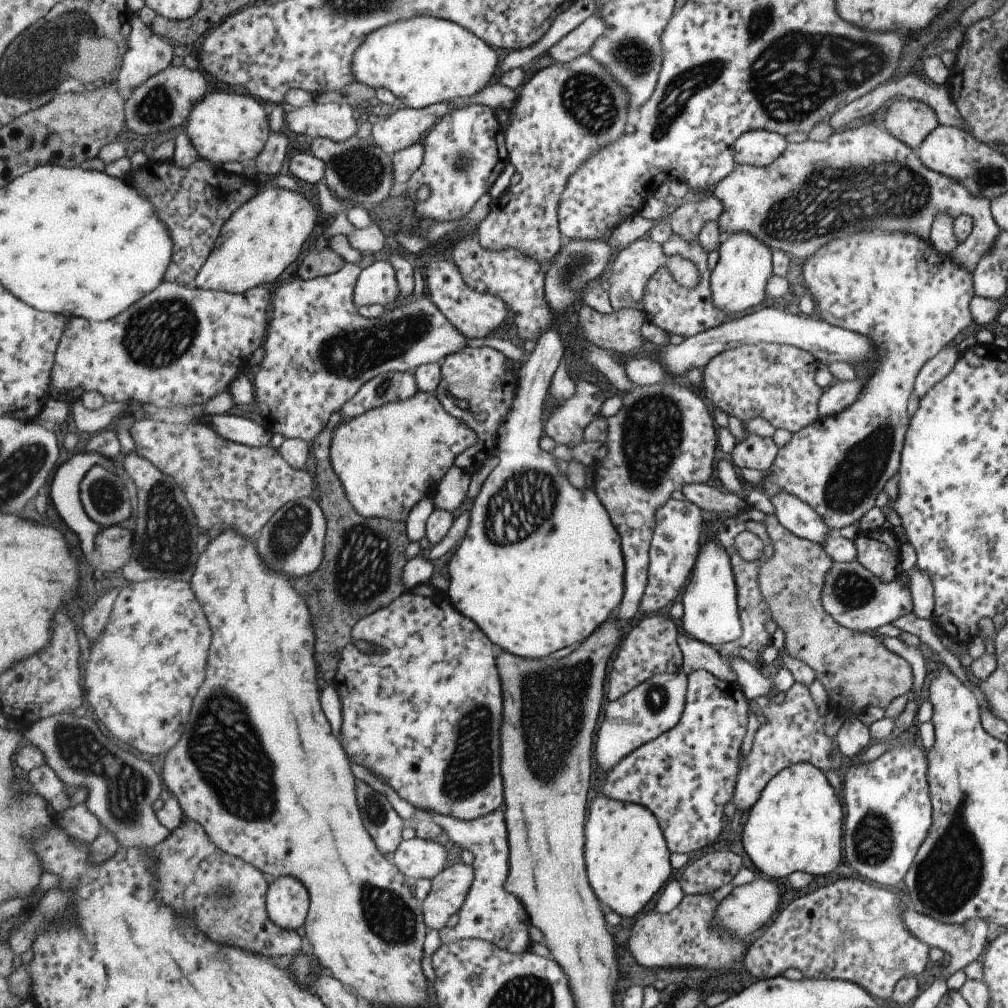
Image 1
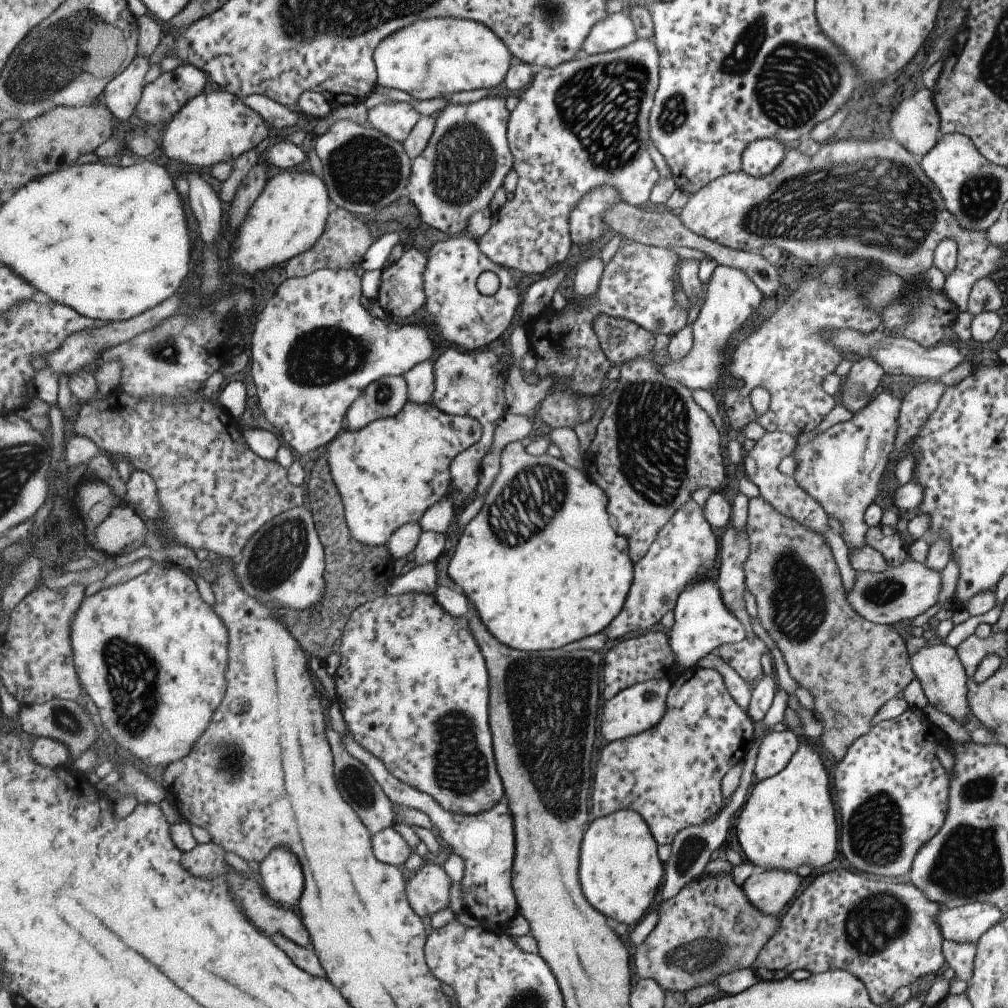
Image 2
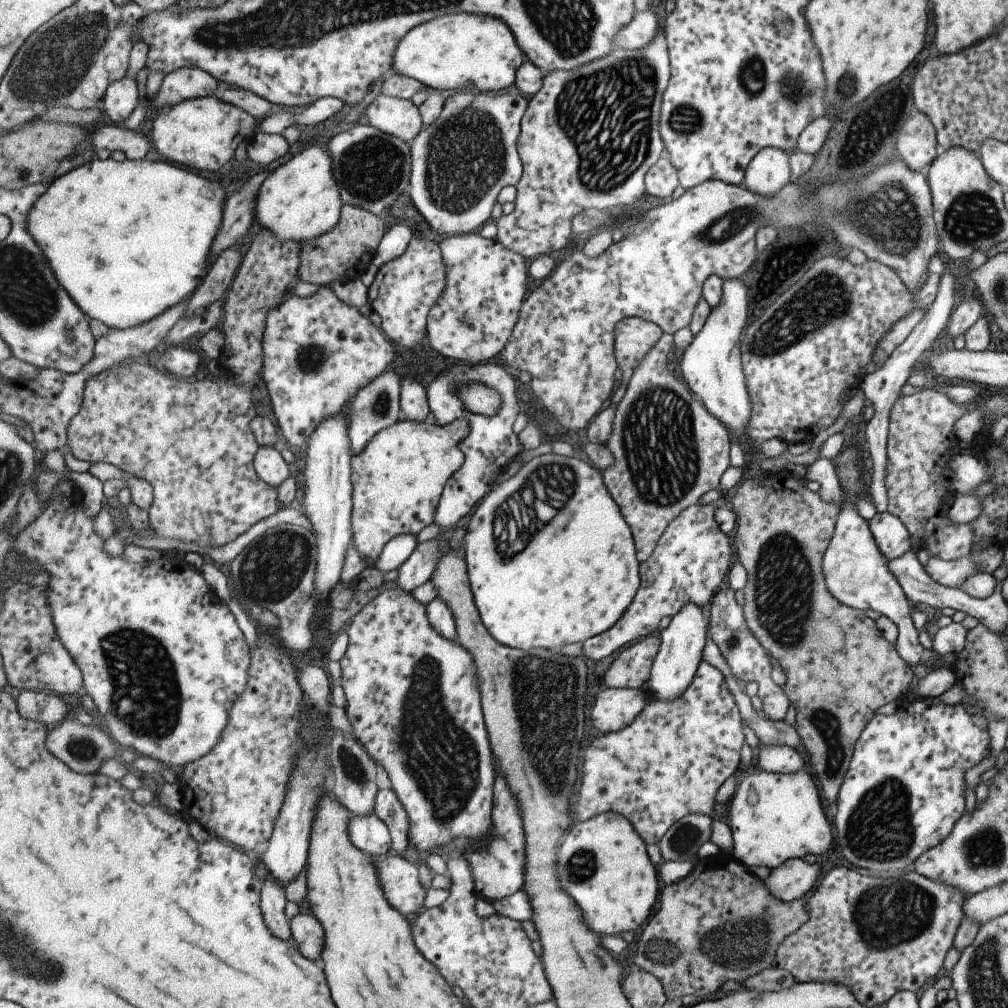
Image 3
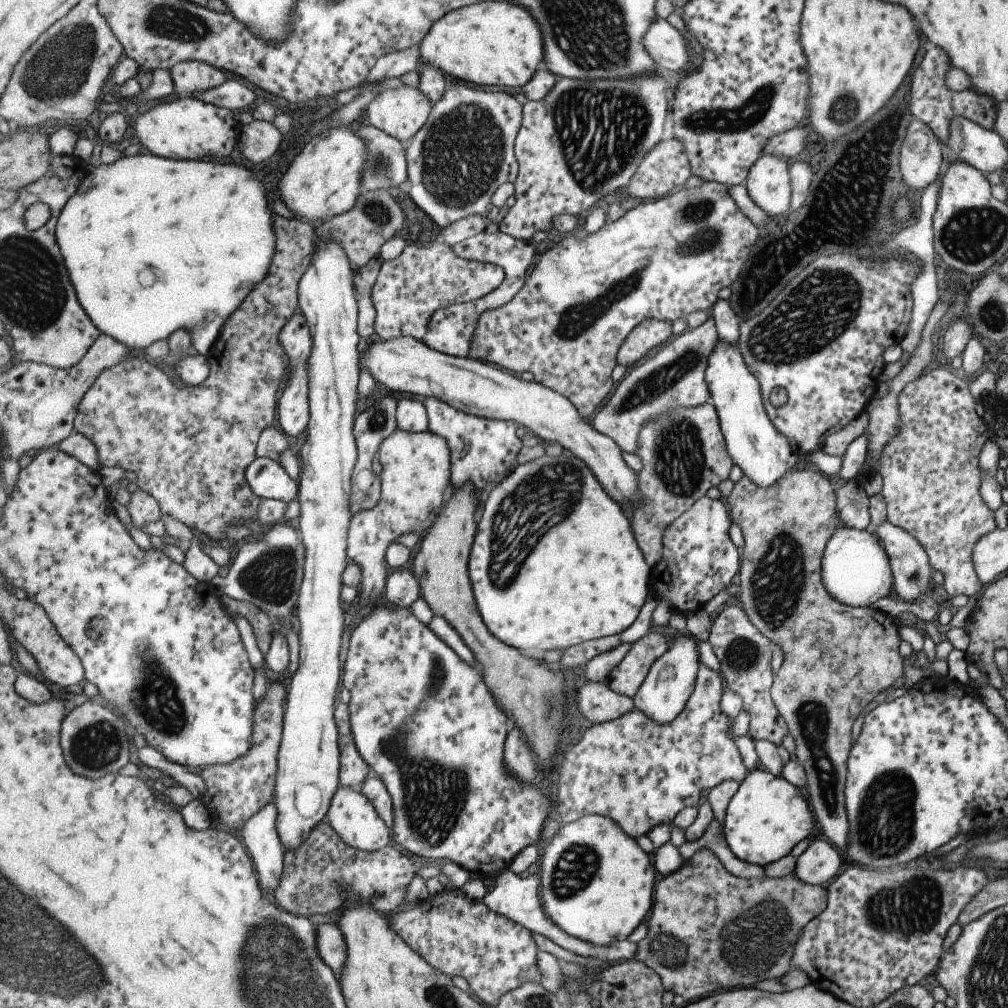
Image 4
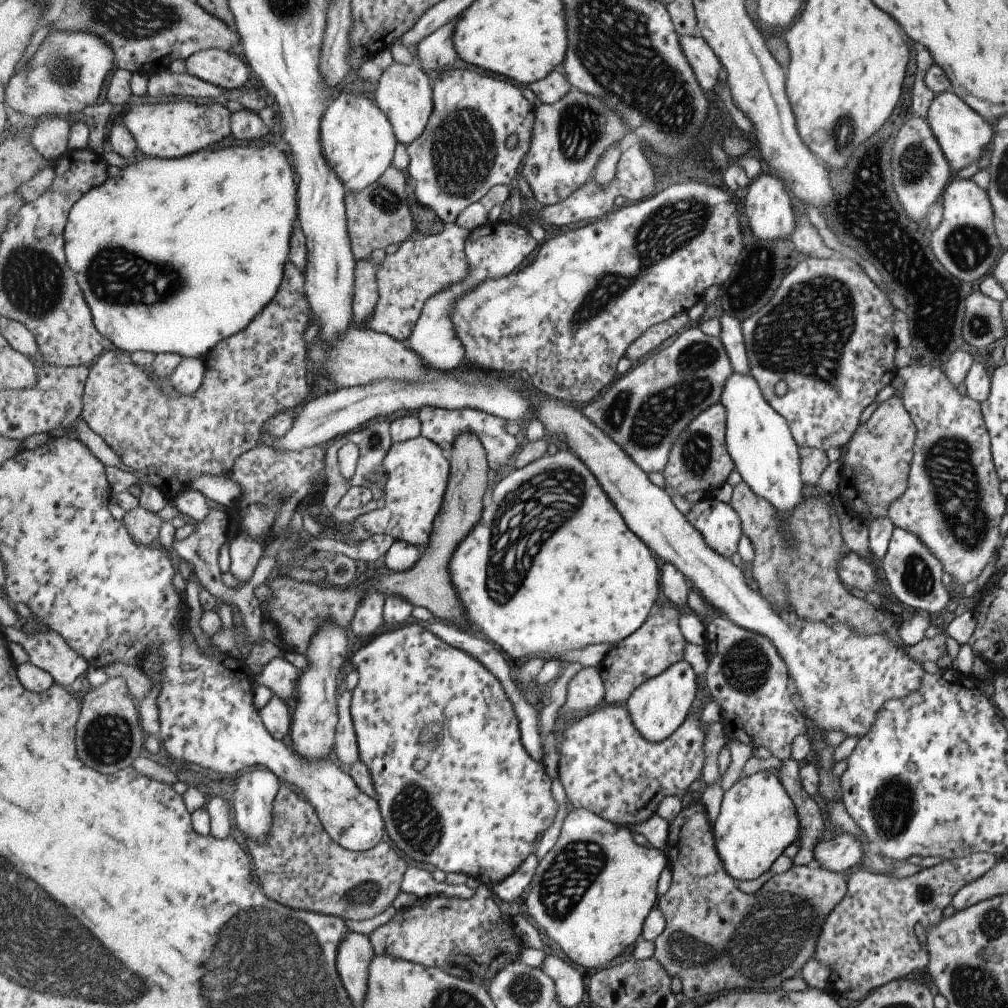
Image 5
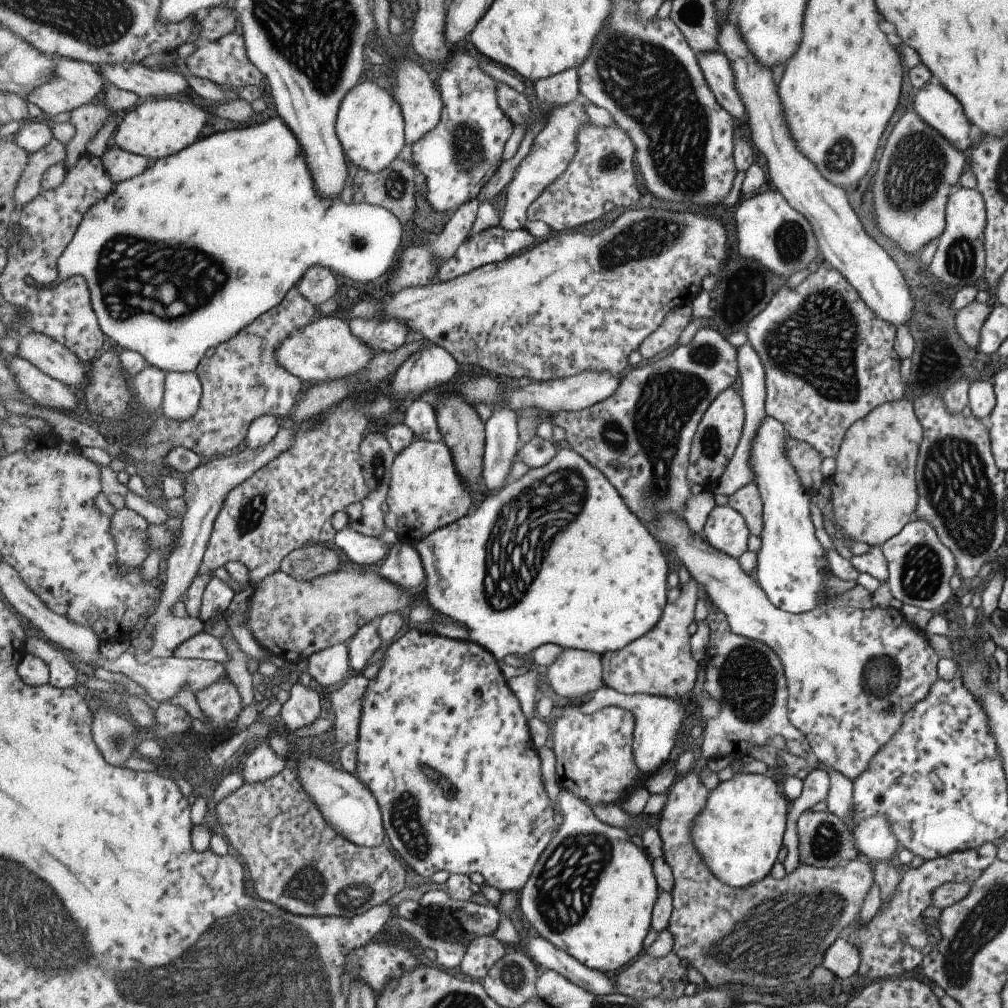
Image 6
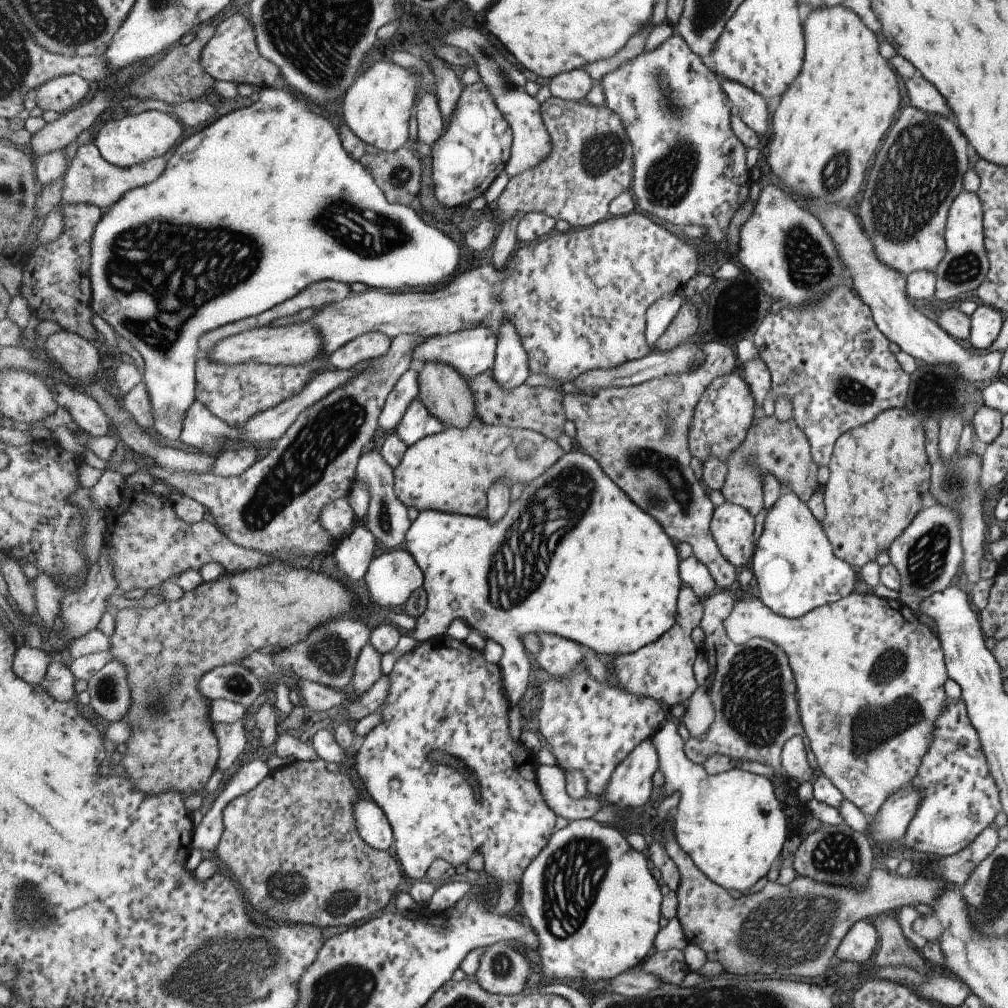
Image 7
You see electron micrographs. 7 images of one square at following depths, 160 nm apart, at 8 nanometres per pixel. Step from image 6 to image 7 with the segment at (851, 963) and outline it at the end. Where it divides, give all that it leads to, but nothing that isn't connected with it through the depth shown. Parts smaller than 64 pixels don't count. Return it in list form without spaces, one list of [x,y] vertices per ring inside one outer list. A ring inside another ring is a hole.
[[[868,919],[857,921],[837,945],[833,956],[834,963],[865,963],[877,944],[877,937],[877,932]]]

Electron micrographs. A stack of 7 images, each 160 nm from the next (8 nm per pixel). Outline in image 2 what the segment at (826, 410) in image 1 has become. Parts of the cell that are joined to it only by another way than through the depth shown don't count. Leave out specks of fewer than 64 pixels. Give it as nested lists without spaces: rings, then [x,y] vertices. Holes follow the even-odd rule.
[[[870,357],[853,360],[849,372],[841,380],[837,402],[840,400],[841,405],[851,413],[863,408],[869,402],[883,373],[880,365],[875,364]]]

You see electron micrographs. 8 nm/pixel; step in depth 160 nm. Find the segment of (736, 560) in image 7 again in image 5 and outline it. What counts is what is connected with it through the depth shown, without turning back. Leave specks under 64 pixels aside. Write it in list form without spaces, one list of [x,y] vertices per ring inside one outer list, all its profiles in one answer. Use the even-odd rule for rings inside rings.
[[[701,495],[692,500],[690,512],[685,515],[695,525],[695,528],[704,536],[705,542],[713,552],[729,559],[737,550],[741,529],[739,528],[739,514],[727,503],[717,501],[712,495]]]

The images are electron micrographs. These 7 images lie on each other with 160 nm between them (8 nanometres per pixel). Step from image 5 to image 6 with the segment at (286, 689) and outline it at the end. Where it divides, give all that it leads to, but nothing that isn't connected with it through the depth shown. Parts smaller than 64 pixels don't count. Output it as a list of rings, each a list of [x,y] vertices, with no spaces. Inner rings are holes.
[[[298,681],[292,686],[289,699],[282,704],[282,725],[290,733],[308,726],[322,717],[321,701],[315,690]]]

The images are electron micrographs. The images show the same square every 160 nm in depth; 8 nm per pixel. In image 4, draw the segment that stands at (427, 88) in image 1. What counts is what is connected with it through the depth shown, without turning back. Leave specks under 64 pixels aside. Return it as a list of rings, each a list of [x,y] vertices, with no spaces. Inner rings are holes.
[[[487,1],[477,3],[468,7],[460,8],[456,11],[451,11],[448,15],[443,16],[438,20],[428,35],[424,38],[424,42],[420,44],[420,60],[433,68],[438,68],[443,74],[448,74],[456,79],[456,81],[463,81],[465,83],[479,85],[479,86],[509,86],[509,88],[523,88],[535,71],[541,67],[541,64],[546,60],[546,52],[544,51],[544,38],[540,25],[536,18],[532,16],[530,11],[521,5],[510,3],[509,1]]]

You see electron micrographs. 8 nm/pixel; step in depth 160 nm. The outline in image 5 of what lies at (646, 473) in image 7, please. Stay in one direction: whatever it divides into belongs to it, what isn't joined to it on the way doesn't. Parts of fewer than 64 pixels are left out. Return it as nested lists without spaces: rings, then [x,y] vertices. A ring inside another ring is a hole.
[[[692,324],[673,341],[673,344],[662,348],[641,365],[635,365],[624,377],[619,376],[599,398],[581,408],[585,416],[593,420],[603,432],[612,436],[646,473],[664,474],[664,468],[678,436],[709,406],[720,402],[721,389],[732,372],[731,361],[721,341],[717,337],[705,334],[700,326]]]

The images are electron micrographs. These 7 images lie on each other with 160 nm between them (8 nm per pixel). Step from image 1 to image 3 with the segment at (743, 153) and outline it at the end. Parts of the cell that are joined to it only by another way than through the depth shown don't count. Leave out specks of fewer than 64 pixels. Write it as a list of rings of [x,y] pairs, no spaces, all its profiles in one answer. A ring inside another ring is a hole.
[[[773,147],[762,148],[744,170],[743,186],[760,195],[776,195],[789,180],[788,152]]]

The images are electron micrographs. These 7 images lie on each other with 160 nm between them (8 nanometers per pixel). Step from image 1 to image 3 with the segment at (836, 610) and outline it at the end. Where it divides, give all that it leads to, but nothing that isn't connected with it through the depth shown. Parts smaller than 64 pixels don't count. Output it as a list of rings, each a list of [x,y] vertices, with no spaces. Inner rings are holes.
[[[970,552],[963,558],[946,561],[937,556],[929,556],[923,570],[927,577],[935,581],[937,585],[941,585],[950,589],[959,589],[961,583],[969,577],[977,577],[975,566],[969,560]]]

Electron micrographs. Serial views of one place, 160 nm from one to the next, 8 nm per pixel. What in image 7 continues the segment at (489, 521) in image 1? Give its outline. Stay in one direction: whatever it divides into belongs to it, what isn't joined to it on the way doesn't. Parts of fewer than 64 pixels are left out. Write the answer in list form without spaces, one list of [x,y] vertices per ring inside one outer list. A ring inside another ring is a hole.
[[[573,450],[565,453],[559,462],[556,462],[548,471],[530,482],[525,488],[525,496],[521,496],[519,500],[515,500],[511,504],[509,514],[505,514],[503,520],[493,522],[486,515],[471,516],[432,510],[423,511],[417,520],[412,522],[412,527],[408,530],[405,540],[405,548],[415,557],[417,564],[423,569],[425,574],[424,588],[428,594],[428,607],[418,618],[416,627],[411,632],[412,636],[419,642],[425,642],[433,637],[444,635],[447,628],[451,626],[451,622],[457,618],[466,620],[473,628],[485,633],[485,640],[491,638],[503,648],[504,653],[498,664],[504,672],[504,685],[511,706],[522,699],[520,705],[525,704],[526,707],[525,702],[533,690],[531,662],[527,658],[527,648],[524,643],[526,635],[543,635],[546,633],[547,635],[565,637],[593,649],[608,660],[614,656],[635,652],[661,639],[676,623],[680,588],[684,586],[684,581],[680,577],[680,564],[682,562],[679,562],[677,548],[671,544],[670,536],[665,532],[664,526],[657,522],[656,517],[639,508],[633,502],[632,497],[584,450]],[[358,521],[339,540],[333,552],[337,567],[351,580],[363,580],[375,554],[381,551],[378,538]]]

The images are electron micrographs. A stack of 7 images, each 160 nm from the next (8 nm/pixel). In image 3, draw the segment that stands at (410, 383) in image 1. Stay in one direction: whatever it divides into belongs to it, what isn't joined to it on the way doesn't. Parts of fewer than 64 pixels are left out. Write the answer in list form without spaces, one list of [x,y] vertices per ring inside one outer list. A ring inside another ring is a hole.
[[[395,370],[387,371],[379,379],[365,387],[349,406],[348,433],[354,453],[366,449],[374,436],[383,429],[389,428],[403,418],[400,396],[403,380]]]

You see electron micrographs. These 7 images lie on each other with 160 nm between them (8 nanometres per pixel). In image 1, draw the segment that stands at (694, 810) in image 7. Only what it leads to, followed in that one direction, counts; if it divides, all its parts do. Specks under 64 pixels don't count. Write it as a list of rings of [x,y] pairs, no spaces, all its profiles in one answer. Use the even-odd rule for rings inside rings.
[[[799,763],[780,770],[763,788],[760,798],[747,814],[748,819],[741,830],[743,850],[751,864],[771,878],[787,877],[797,870],[812,876],[825,876],[843,861],[841,834],[844,818],[841,804],[827,777],[813,765]]]

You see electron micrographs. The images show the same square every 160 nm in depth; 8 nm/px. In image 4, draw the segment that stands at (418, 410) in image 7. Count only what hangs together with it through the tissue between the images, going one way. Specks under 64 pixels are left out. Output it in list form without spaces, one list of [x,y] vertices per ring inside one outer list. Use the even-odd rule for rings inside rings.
[[[426,397],[424,403],[430,420],[429,431],[444,436],[452,450],[452,484],[449,494],[456,493],[468,483],[474,485],[477,494],[480,494],[489,484],[497,486],[518,464],[517,456],[523,448],[523,440],[517,436],[519,425],[516,422],[478,417],[456,409],[437,397]]]

